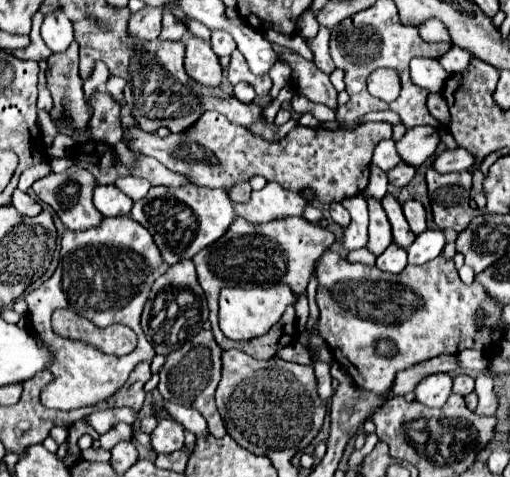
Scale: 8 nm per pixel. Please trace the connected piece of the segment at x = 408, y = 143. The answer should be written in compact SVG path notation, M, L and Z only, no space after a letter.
M413 127L407 129L407 133L395 143L397 153L403 163L409 163L411 167L419 167L425 163L439 145L439 133L433 127Z

